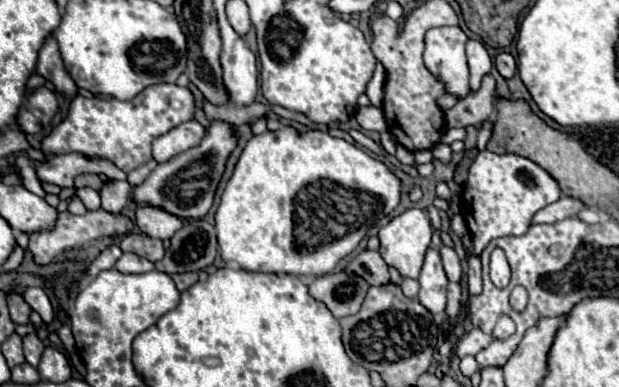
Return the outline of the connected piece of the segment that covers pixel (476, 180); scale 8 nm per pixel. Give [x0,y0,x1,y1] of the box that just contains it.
[461,151,561,257]

